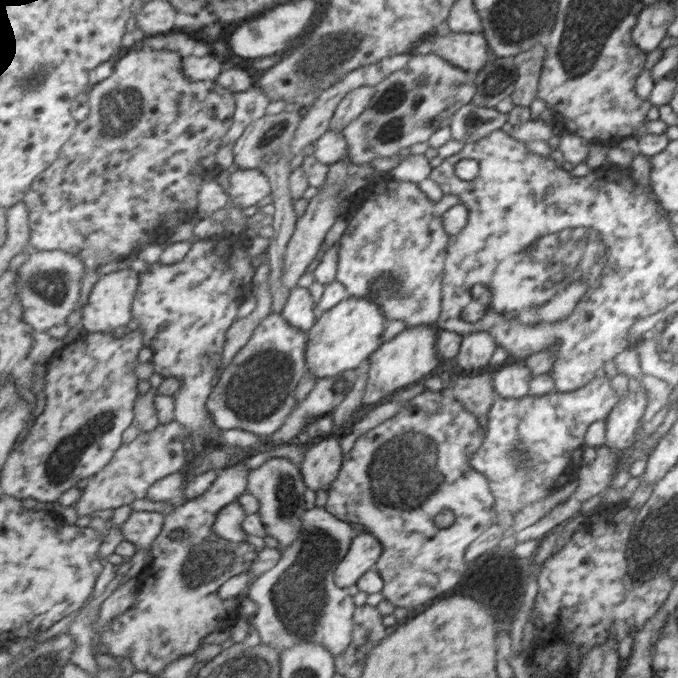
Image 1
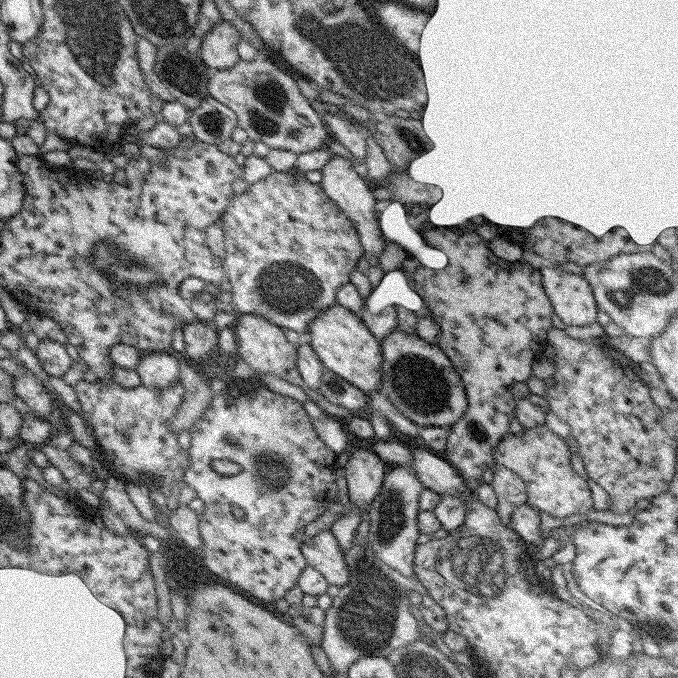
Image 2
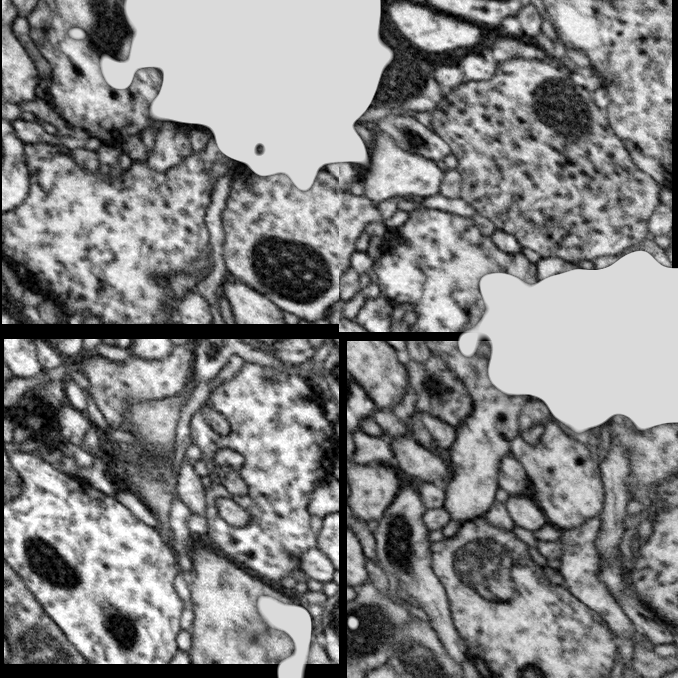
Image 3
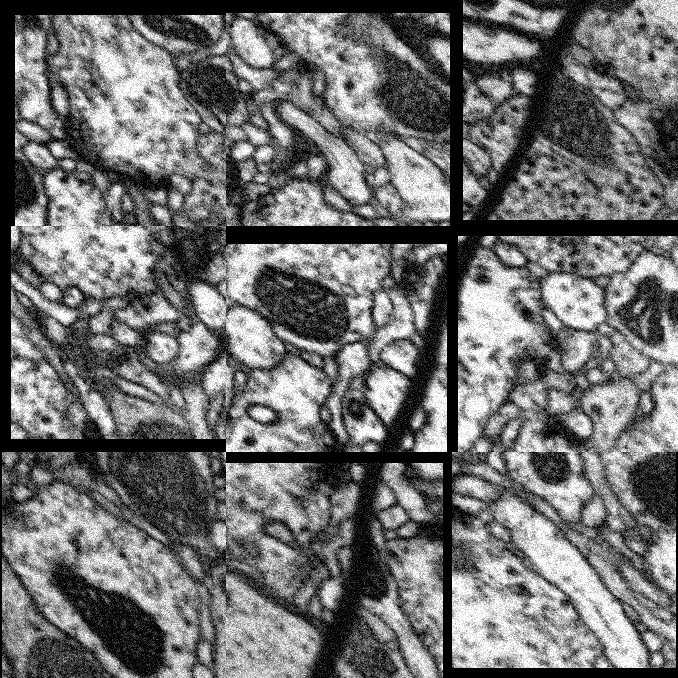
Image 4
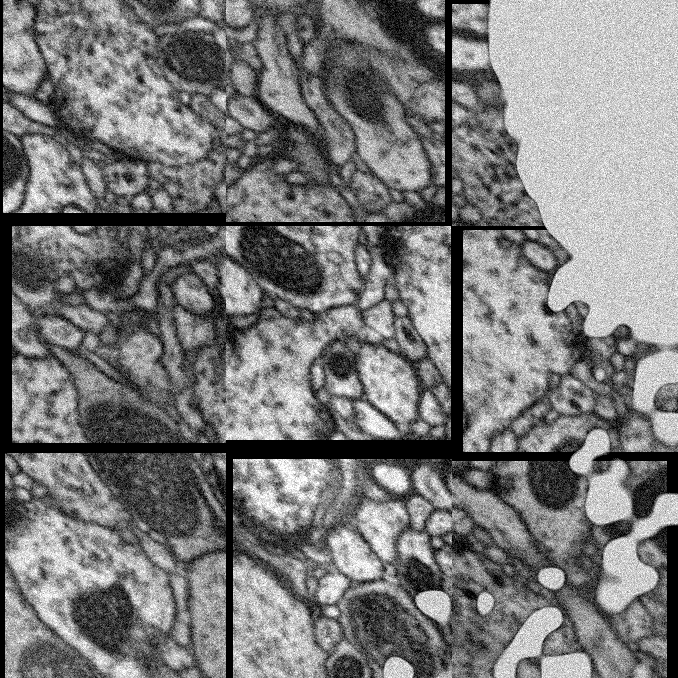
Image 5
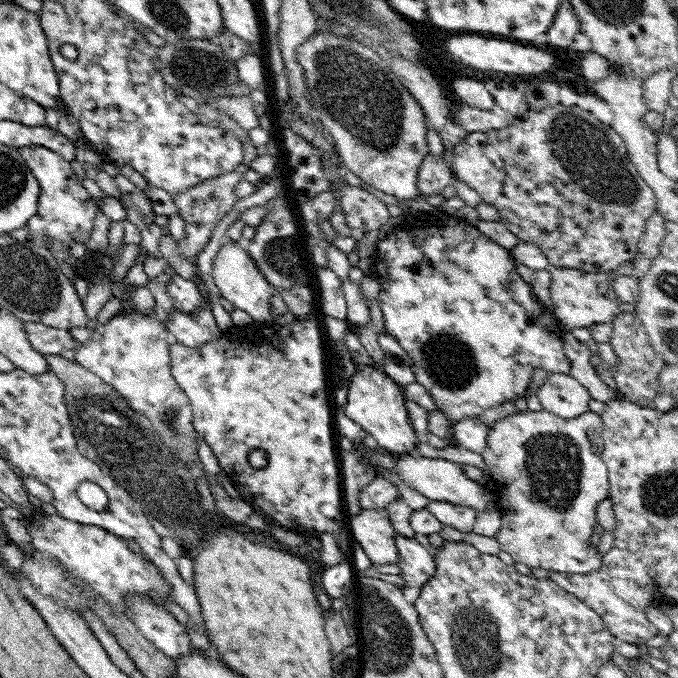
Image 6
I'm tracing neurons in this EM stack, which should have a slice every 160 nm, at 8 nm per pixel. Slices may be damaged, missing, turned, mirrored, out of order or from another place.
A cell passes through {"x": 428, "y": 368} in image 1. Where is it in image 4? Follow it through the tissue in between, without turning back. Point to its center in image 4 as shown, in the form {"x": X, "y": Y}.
{"x": 251, "y": 341}

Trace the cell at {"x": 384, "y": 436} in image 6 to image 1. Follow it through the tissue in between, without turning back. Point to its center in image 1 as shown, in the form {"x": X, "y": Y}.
{"x": 343, "y": 338}

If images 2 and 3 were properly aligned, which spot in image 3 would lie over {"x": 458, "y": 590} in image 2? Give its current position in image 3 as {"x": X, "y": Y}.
{"x": 466, "y": 591}

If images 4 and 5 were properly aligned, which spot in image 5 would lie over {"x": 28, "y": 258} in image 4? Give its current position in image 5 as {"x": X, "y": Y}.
{"x": 23, "y": 259}

